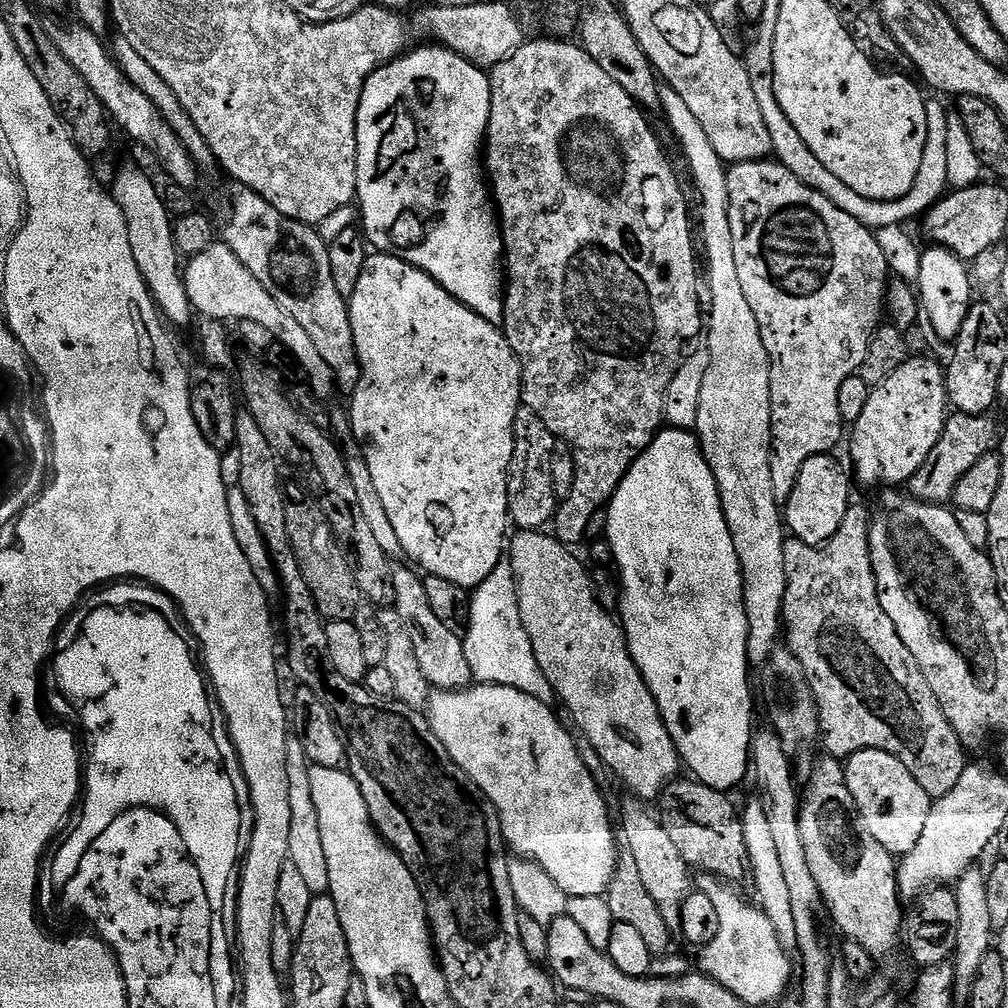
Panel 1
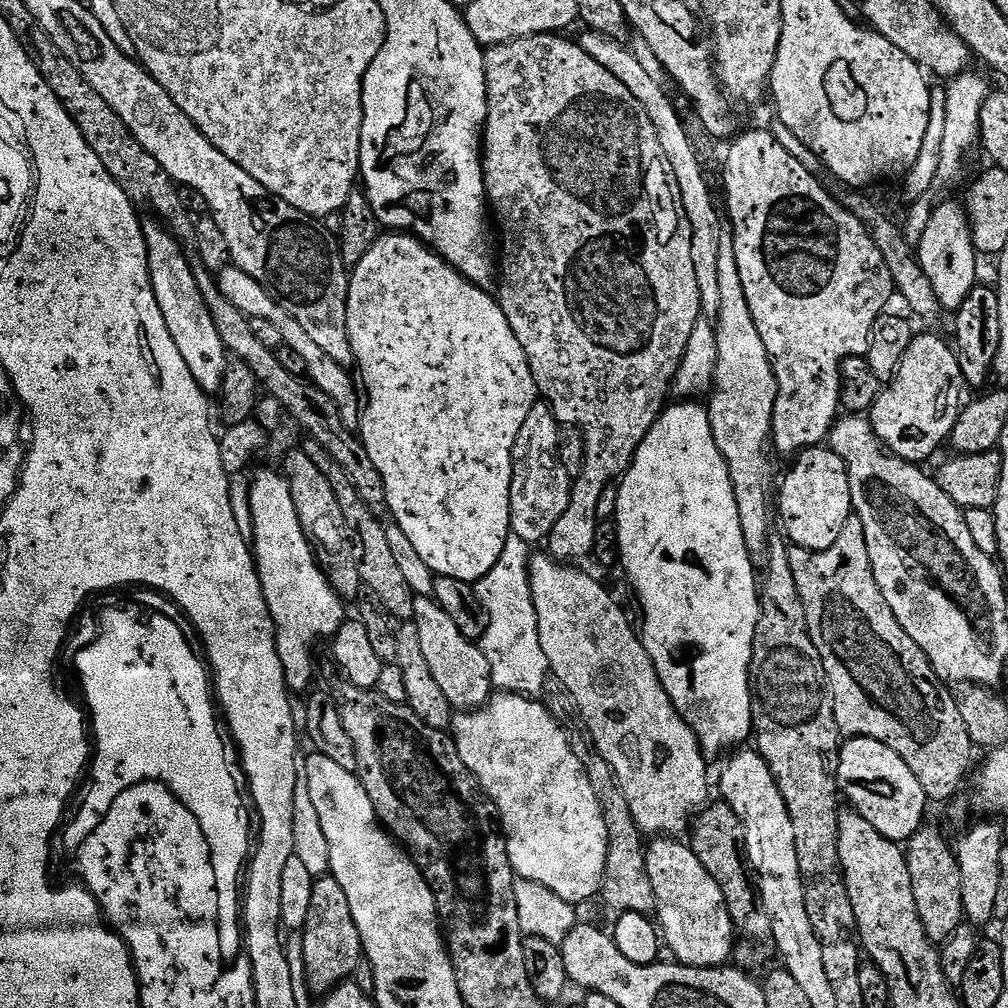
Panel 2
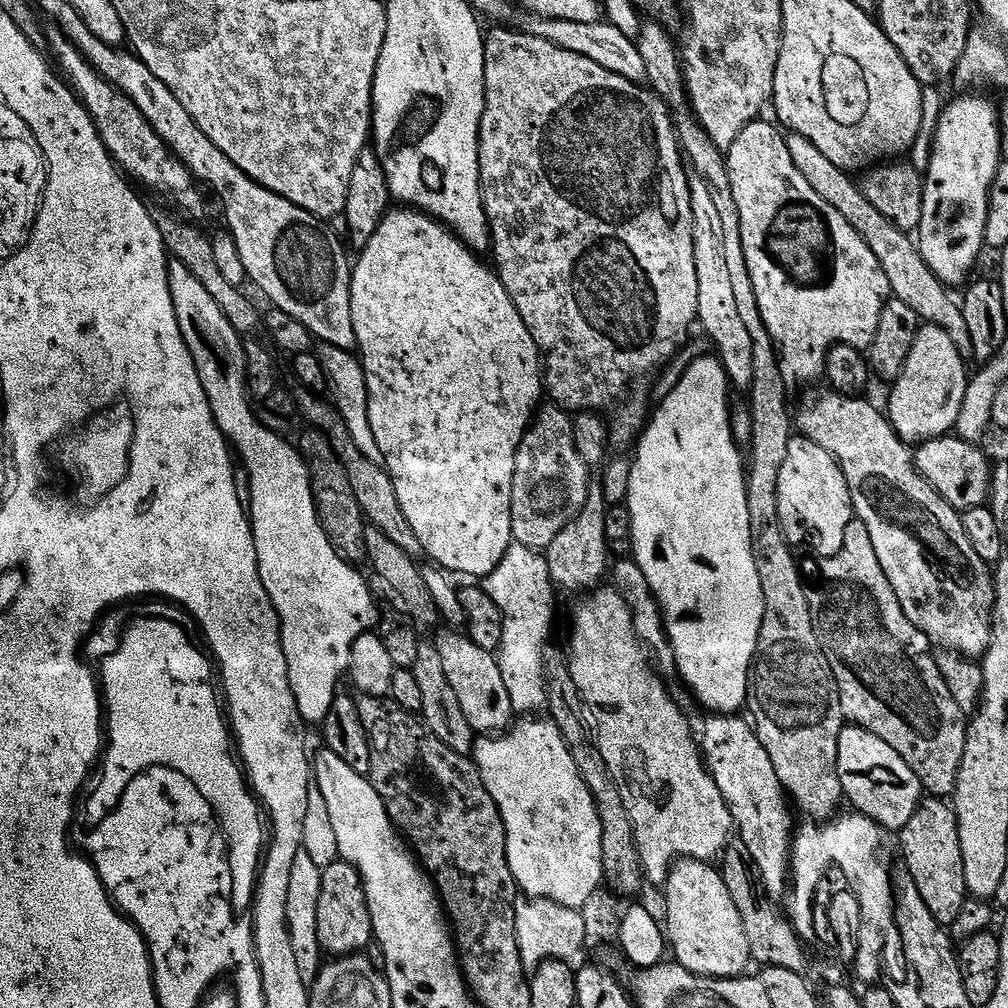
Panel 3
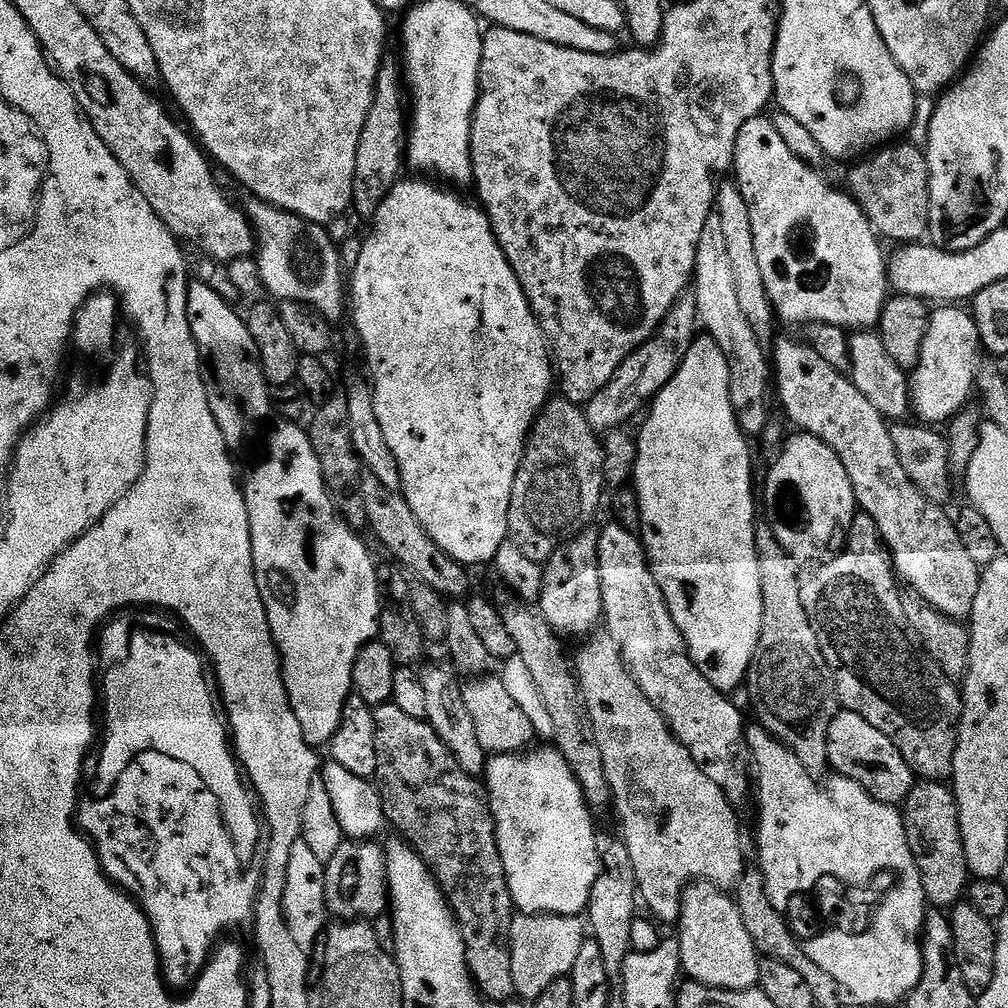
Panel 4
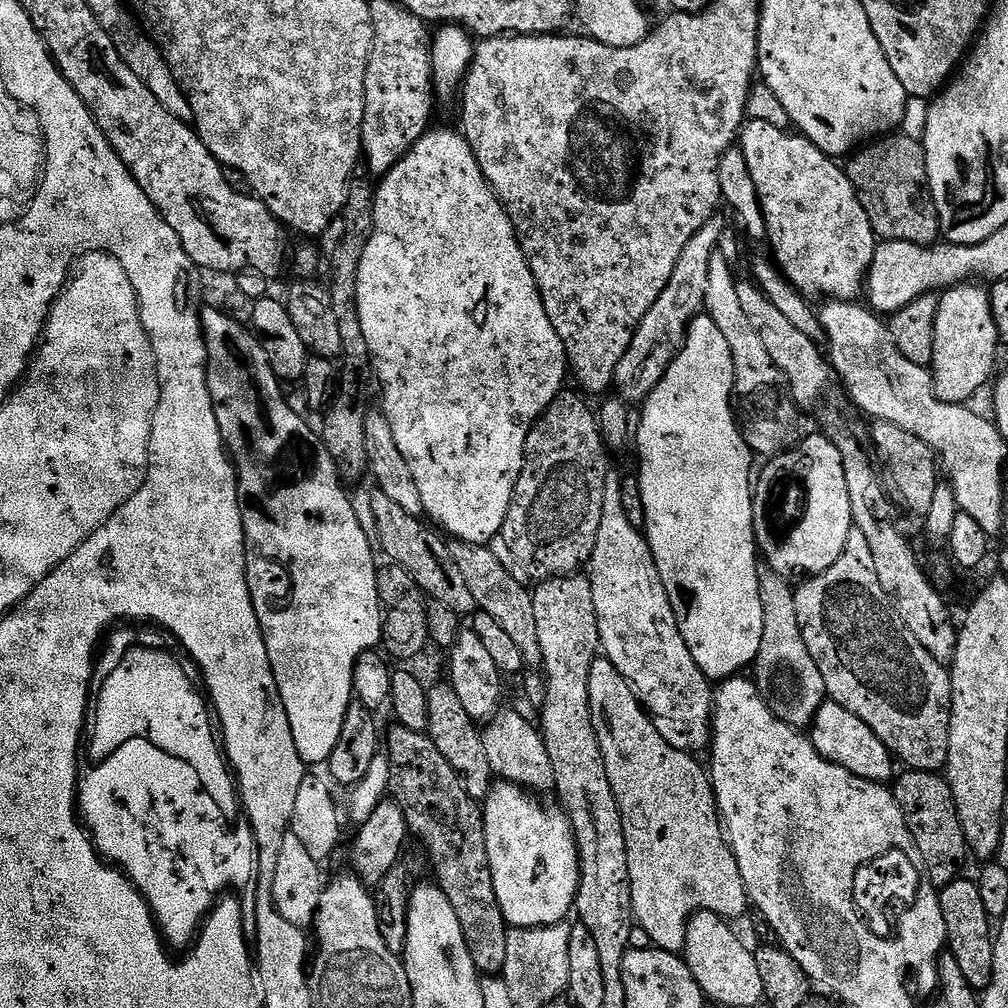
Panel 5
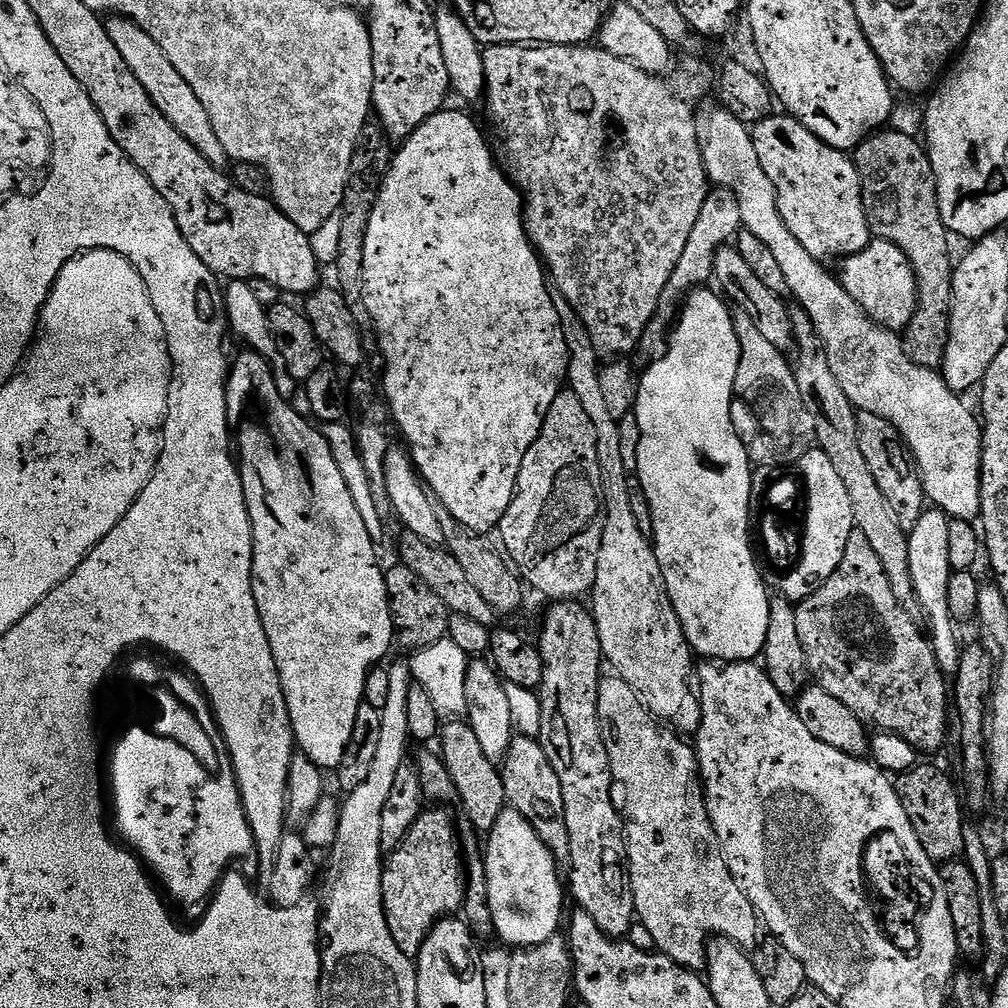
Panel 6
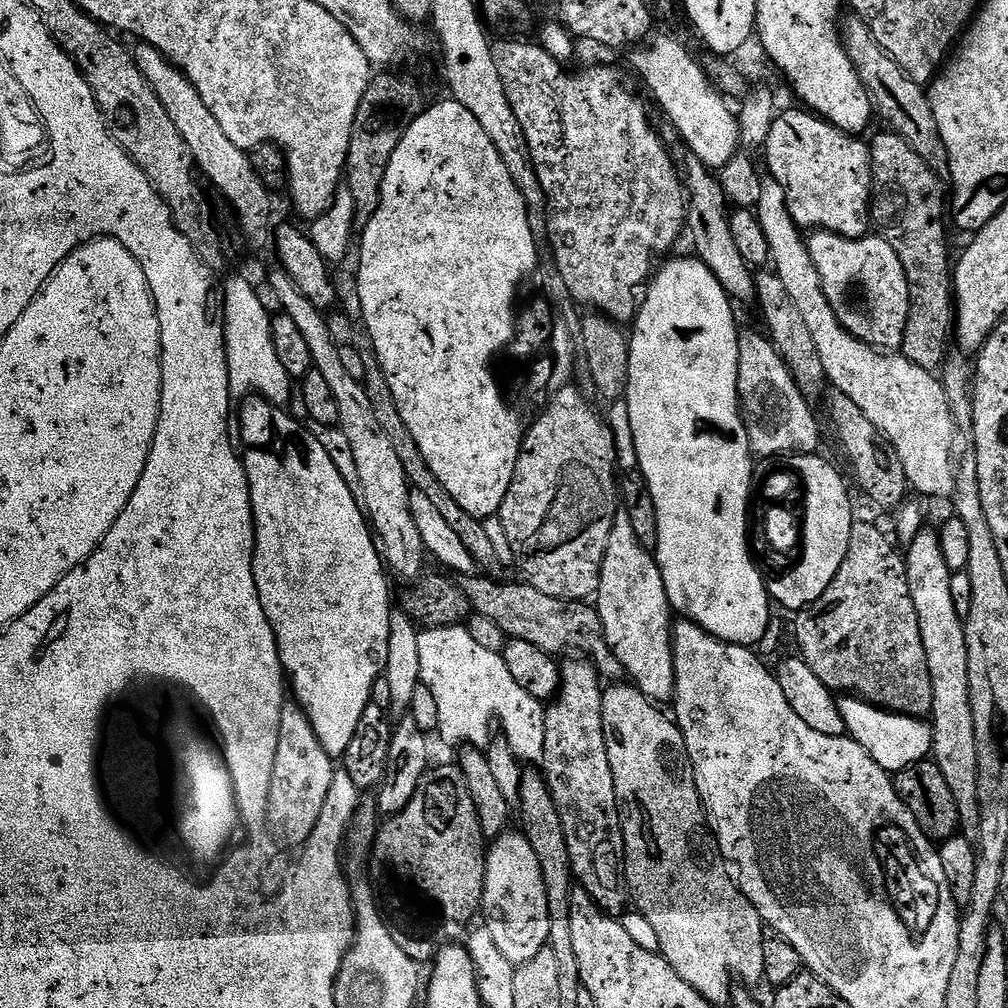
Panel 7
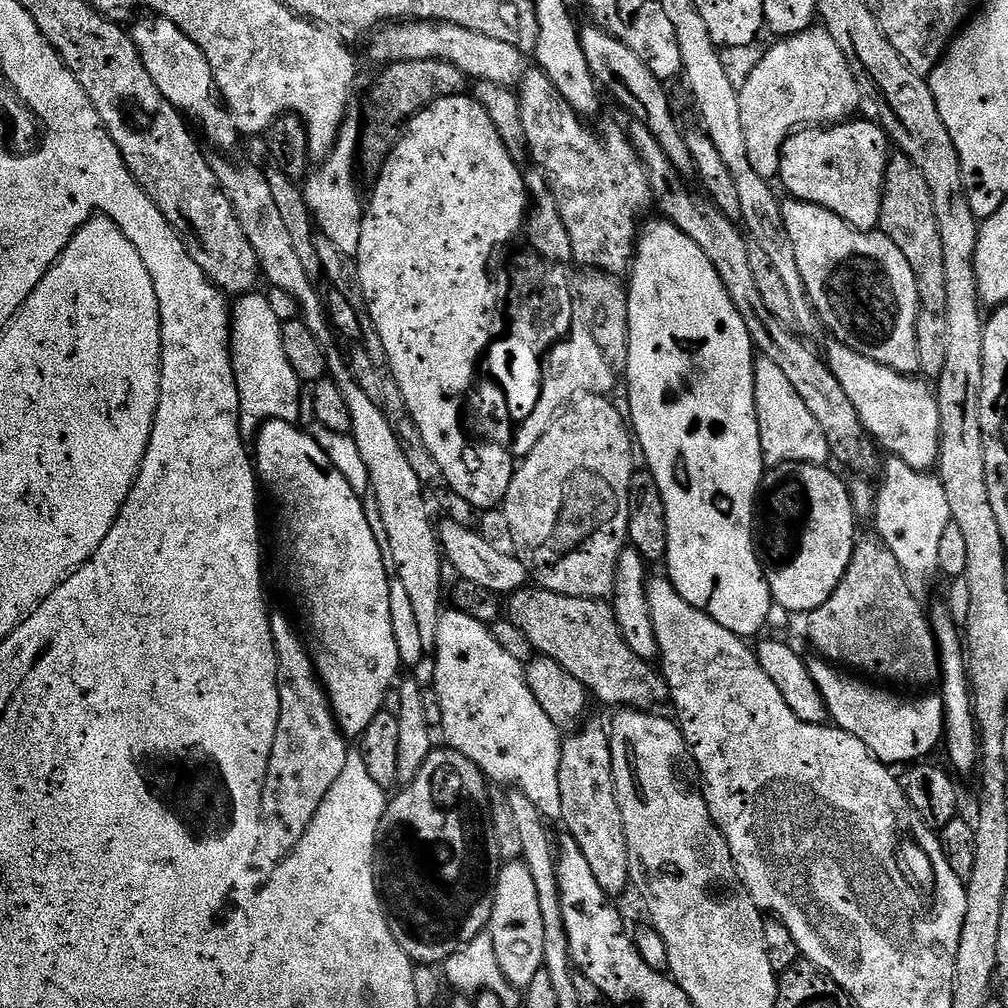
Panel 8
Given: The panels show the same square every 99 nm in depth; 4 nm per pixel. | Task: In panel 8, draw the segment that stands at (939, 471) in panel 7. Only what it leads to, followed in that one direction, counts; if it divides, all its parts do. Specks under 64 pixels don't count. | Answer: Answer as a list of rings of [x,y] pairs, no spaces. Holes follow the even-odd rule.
[[[832,340],[829,345],[827,366],[834,378],[838,378],[842,390],[846,390],[846,398],[854,402],[864,431],[885,453],[888,451],[889,457],[906,462],[919,472],[935,469],[940,458],[940,419],[935,391],[929,385],[927,388],[923,379],[890,370],[890,366],[882,366],[842,342]]]

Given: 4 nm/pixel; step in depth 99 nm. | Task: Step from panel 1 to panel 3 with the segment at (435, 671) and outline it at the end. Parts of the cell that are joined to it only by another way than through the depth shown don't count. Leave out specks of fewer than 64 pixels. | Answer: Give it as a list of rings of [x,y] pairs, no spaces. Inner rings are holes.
[[[456,630],[444,631],[448,632],[434,640],[434,647],[441,662],[442,674],[454,690],[466,722],[476,734],[503,733],[513,723],[514,709],[510,694],[506,694],[506,684],[502,682],[499,659],[493,653],[479,648],[467,635],[460,633],[459,636]]]

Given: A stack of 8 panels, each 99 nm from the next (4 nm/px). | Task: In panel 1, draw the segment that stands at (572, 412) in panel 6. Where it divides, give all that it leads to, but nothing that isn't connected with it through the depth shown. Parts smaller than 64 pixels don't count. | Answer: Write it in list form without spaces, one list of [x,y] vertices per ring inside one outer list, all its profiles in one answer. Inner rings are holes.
[[[521,411],[518,420],[516,449],[512,455],[512,468],[508,472],[508,514],[517,529],[540,530],[545,527],[547,520],[549,523],[553,519],[558,507],[554,482],[550,478],[552,447],[558,441],[547,430],[536,432],[538,421],[534,413]]]

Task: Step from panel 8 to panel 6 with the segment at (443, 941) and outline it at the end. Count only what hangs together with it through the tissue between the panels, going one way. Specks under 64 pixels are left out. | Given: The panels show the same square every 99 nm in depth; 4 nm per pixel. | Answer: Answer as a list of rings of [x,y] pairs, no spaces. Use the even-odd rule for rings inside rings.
[[[432,806],[421,811],[419,818],[410,826],[410,830],[396,848],[387,853],[382,874],[382,902],[386,914],[386,926],[390,926],[390,934],[394,938],[398,950],[413,958],[420,955],[420,948],[428,937],[428,931],[442,919],[459,913],[464,906],[464,890],[466,887],[466,868],[462,863],[462,848],[458,843],[458,832],[452,825],[445,809]]]

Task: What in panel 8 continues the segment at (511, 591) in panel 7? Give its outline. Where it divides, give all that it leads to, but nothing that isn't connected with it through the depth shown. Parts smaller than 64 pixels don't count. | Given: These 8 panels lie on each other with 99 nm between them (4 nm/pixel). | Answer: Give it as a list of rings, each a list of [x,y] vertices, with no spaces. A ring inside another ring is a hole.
[[[525,586],[507,597],[506,619],[526,634],[539,655],[554,658],[566,674],[574,674],[595,699],[597,696],[602,703],[613,704],[613,709],[652,710],[657,707],[655,704],[669,699],[663,675],[626,646],[611,603],[570,598],[539,586]]]

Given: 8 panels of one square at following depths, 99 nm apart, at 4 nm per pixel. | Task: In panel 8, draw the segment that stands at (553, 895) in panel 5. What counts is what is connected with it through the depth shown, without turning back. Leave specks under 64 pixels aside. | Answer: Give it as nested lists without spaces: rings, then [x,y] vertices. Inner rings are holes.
[[[508,862],[496,874],[496,893],[492,903],[492,917],[486,931],[492,936],[494,954],[502,974],[516,989],[523,990],[544,967],[544,927],[542,909],[538,907],[538,890],[530,878],[528,865]]]

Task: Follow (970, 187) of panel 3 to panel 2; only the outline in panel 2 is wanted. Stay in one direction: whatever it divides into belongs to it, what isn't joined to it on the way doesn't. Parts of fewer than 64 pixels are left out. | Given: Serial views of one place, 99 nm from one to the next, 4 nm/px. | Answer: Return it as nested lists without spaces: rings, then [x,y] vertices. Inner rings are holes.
[[[949,198],[934,210],[925,233],[918,245],[918,259],[926,278],[934,288],[938,302],[944,310],[955,310],[966,302],[970,290],[977,287],[976,245],[972,243],[972,232],[968,225],[966,208],[956,198]]]

